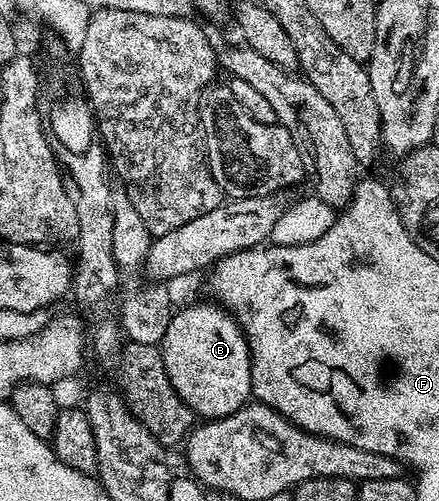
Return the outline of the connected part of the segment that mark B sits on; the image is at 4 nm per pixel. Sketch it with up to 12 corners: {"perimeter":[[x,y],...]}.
{"perimeter":[[214,302],[179,307],[161,342],[200,420],[251,394],[251,350]]}

